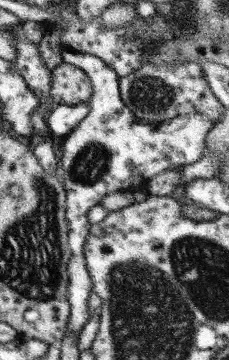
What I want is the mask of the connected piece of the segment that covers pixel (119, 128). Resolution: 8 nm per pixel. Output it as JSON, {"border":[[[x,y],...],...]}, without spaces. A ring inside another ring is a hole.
{"border":[[[63,49],[61,52],[62,62],[77,67],[91,83],[91,95],[87,103],[89,113],[63,137],[61,145],[61,167],[60,176],[65,192],[65,224],[67,224],[67,241],[70,249],[70,258],[67,260],[66,274],[68,282],[66,285],[66,300],[70,305],[70,312],[66,321],[66,331],[72,331],[75,336],[81,331],[81,327],[88,320],[88,295],[91,289],[91,280],[88,276],[84,260],[84,243],[88,229],[87,213],[90,207],[96,206],[99,200],[111,192],[131,191],[136,195],[144,193],[147,188],[147,181],[156,173],[175,166],[191,165],[197,161],[206,149],[205,138],[213,125],[210,119],[199,113],[178,115],[171,119],[164,119],[161,122],[143,123],[135,119],[134,115],[127,109],[120,98],[119,77],[105,65],[98,57],[91,54],[73,52]]]}

